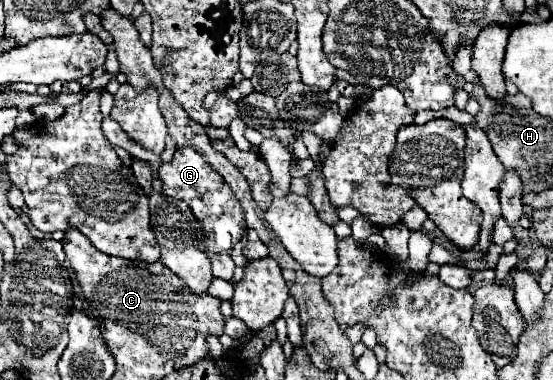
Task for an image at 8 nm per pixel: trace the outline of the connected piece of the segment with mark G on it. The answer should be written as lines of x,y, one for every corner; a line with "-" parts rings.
178,148
174,158
158,168
158,176
162,180
162,194
184,200
190,210
194,212
196,220
202,226
204,232
204,252
212,262
212,270
216,278
230,280
234,272
234,262
230,260
230,252
234,248
234,242
238,242
246,232
246,222
242,214
242,206
230,186
226,186
224,178
210,168
210,164
190,148

